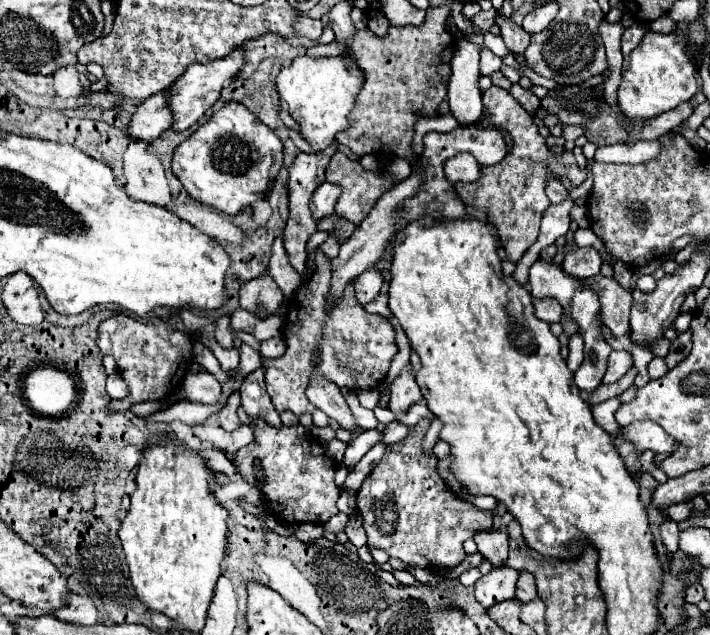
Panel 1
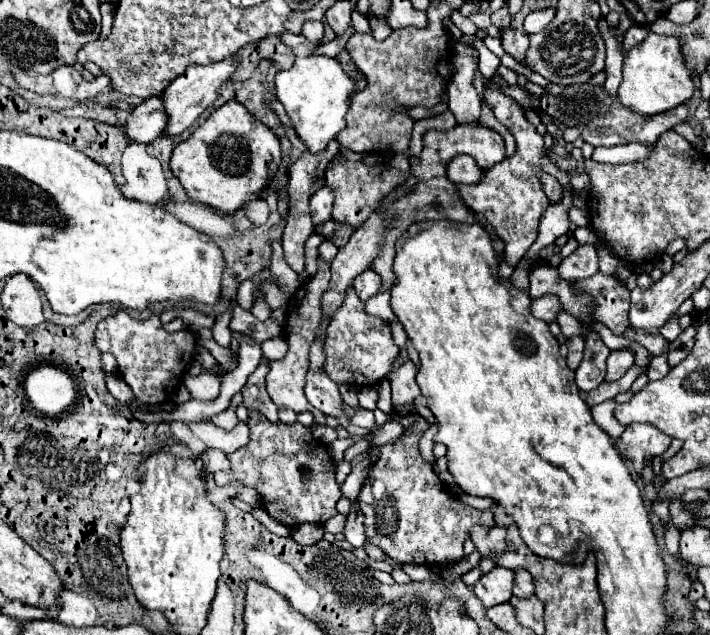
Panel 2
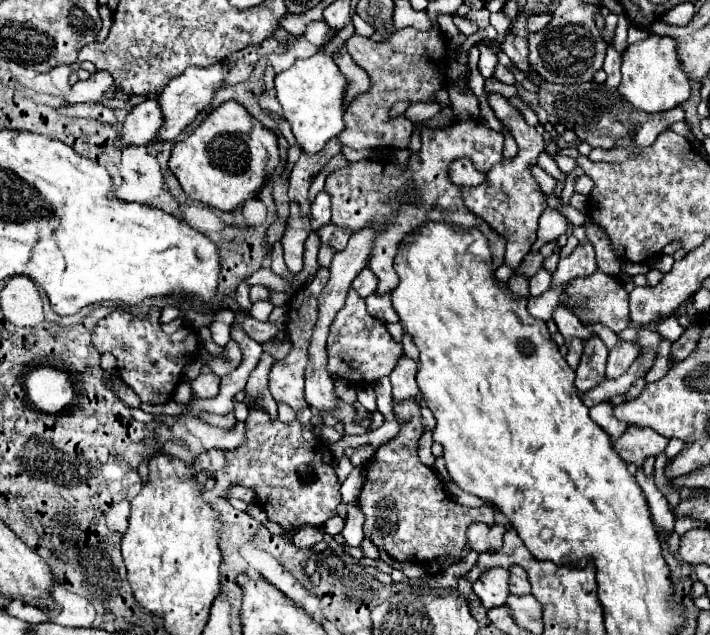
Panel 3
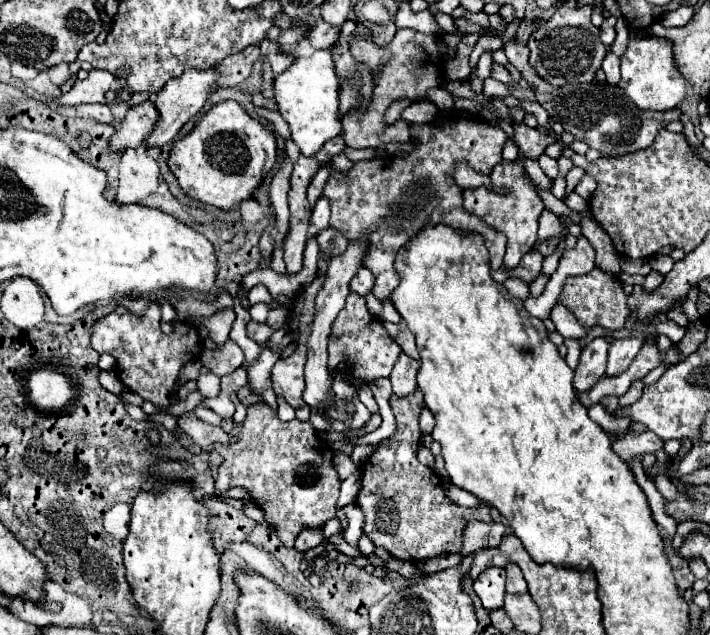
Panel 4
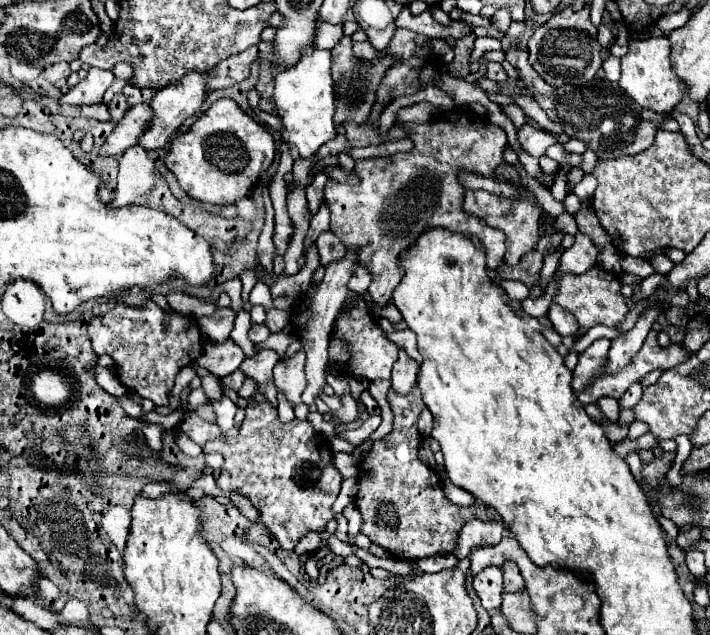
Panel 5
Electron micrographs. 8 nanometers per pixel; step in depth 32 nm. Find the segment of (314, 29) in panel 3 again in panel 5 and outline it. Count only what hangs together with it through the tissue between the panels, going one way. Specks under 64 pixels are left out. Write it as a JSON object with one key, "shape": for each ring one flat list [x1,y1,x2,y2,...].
{"shape":[[320,22,318,24,318,32,316,32,316,48,324,48,324,50,332,50,342,38,342,26,340,24,328,24,328,22]]}

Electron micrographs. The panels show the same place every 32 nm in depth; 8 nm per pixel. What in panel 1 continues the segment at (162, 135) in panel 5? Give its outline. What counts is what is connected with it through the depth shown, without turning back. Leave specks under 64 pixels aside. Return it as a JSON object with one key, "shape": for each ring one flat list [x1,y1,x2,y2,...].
{"shape":[[236,48,232,54,220,60,212,60,208,64,190,64,190,68,168,88,168,108,172,110,172,130,182,132,198,122,198,118,218,100,218,94,224,86,228,86,236,72,242,68,242,48]]}

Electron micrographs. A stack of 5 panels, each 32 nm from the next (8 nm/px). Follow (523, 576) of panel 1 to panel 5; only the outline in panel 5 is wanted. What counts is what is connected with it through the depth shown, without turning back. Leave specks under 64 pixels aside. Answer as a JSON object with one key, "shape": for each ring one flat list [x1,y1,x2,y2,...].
{"shape":[[506,560,500,570,504,572,504,590,506,592,518,592,518,590,524,590,524,580,520,576,520,570,514,562]]}

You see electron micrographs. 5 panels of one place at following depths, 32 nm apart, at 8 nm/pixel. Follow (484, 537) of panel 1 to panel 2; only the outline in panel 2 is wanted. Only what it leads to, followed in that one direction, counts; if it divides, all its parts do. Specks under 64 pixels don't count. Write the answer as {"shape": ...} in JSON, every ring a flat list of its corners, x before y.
{"shape":[[476,526,470,532,470,540,474,542,476,550,480,554,484,554,484,556,498,556,498,554,502,554,504,548,506,548,504,536,506,536,506,528,502,528,502,526,492,526,492,528]]}

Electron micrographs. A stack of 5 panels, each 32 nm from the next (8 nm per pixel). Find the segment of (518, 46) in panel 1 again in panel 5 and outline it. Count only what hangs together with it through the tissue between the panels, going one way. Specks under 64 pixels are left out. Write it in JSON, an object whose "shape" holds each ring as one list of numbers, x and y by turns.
{"shape":[[510,48,506,52,506,60,518,70,518,78,524,80,526,88,532,92,534,100,540,104,540,108,548,114,552,122,562,124,564,134,570,138,578,138,586,144,588,150,596,152,600,160,610,160,618,156,634,156,638,152,644,152,652,146,654,134,666,114,658,114,652,110,640,108,624,90,618,86,618,82,610,82,606,78,596,78,584,86,572,86,566,84,562,88,552,88,546,84,534,68,528,64,528,52,520,48]]}

